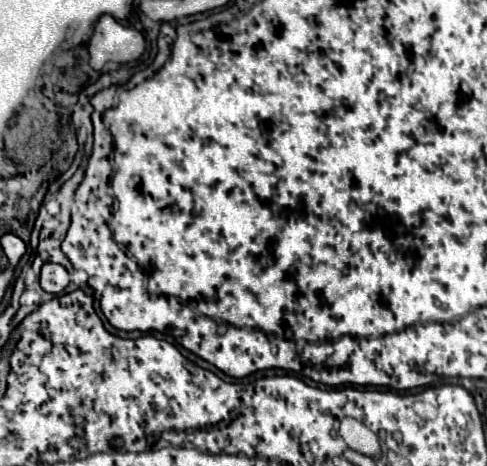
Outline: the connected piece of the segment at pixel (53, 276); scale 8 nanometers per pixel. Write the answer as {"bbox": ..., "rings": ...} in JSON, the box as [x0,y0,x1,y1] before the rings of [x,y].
{"bbox":[40,263,70,295],"rings":[[[46,263],[42,267],[42,273],[40,273],[40,285],[44,291],[52,293],[52,295],[58,295],[66,289],[66,285],[70,283],[70,277],[68,277],[68,271],[62,267],[62,265],[56,265],[56,263]]]}

